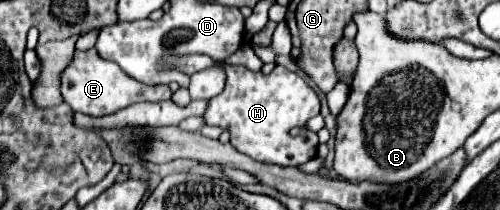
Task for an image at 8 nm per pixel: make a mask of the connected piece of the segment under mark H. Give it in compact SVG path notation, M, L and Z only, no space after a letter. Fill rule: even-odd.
M220 63L226 69L226 87L220 95L216 95L214 99L210 99L210 105L206 109L204 121L206 125L218 125L222 129L230 131L230 145L240 151L246 153L248 157L262 161L262 163L274 163L274 165L282 165L282 167L298 167L310 159L316 157L316 149L318 149L318 135L306 129L308 119L312 119L314 115L320 113L320 99L316 95L316 91L298 75L292 73L284 67L276 67L270 75L264 73L254 73L242 65L226 65ZM292 127L300 127L300 133L296 137L292 137L288 131Z

